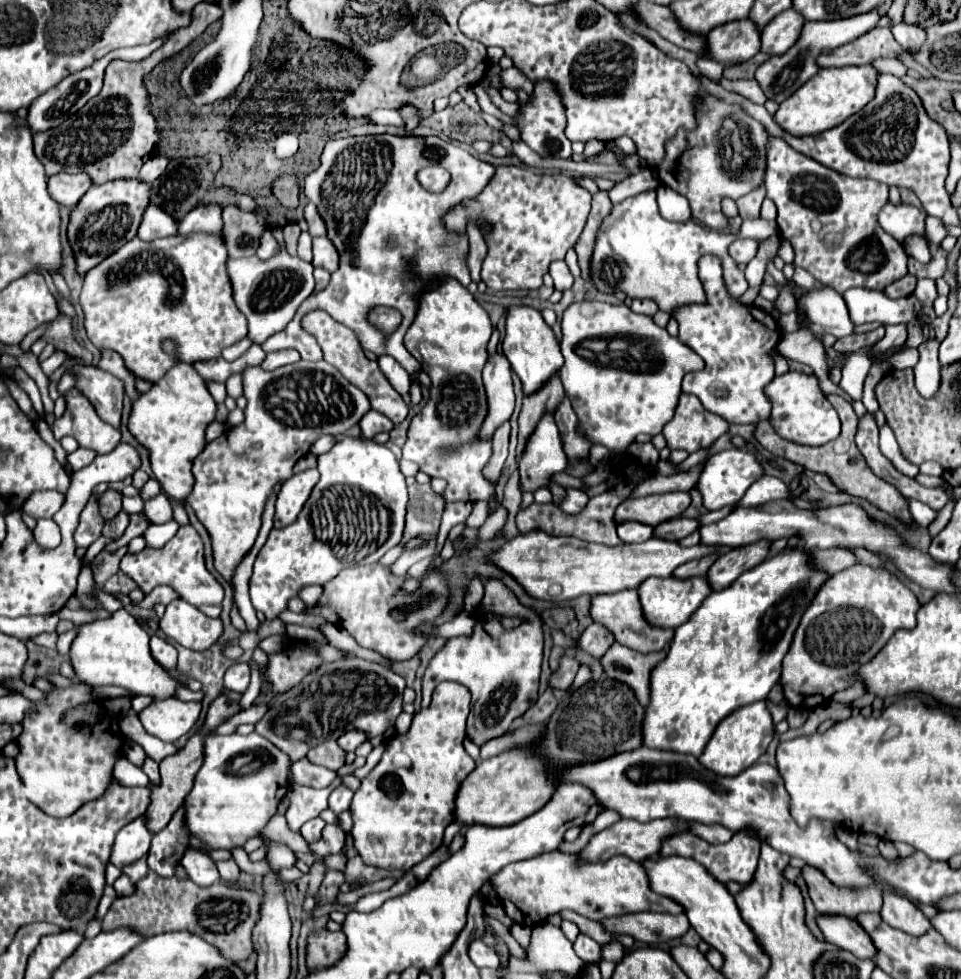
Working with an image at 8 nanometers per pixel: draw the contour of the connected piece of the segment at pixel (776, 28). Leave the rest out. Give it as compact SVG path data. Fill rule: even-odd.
M786 10L778 14L778 18L770 20L762 28L762 46L760 52L764 54L784 54L796 40L798 40L798 30L802 28L804 18L800 14L794 14L794 10Z

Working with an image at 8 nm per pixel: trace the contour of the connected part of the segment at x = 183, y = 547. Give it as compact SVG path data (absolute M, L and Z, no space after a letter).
M192 526L180 528L176 536L170 542L166 542L166 546L162 546L160 550L144 548L138 554L126 554L120 562L120 570L126 576L130 576L144 594L150 594L156 586L170 586L180 594L180 598L184 598L192 606L214 606L222 604L224 598L222 584L208 572L204 564L204 544Z

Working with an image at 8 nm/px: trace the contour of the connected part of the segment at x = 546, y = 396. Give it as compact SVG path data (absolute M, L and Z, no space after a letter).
M556 372L540 390L536 390L534 394L524 398L522 410L520 410L520 436L518 436L518 454L524 448L526 438L532 434L538 418L546 412L546 410L556 410L558 402L564 398L564 386L560 382L560 374Z

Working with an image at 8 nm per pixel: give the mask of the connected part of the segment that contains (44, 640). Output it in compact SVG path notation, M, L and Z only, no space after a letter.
M44 632L44 634L38 634L38 638L32 638L38 646L44 646L44 648L56 648L56 642L58 642L58 632Z

